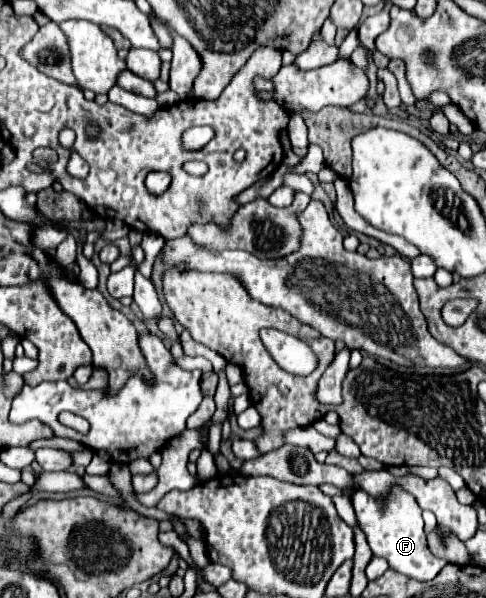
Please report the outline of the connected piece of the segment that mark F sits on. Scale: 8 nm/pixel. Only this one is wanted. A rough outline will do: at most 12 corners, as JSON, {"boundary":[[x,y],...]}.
{"boundary":[[400,486],[350,498],[374,556],[414,580],[450,560],[430,552],[422,508]]}

